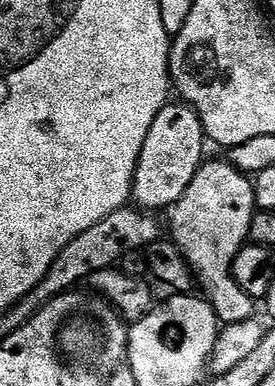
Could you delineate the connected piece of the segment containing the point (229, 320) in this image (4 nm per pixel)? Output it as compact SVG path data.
M228 159L213 160L202 163L200 170L191 178L191 186L179 198L179 202L171 209L173 215L173 233L171 239L177 245L181 255L188 262L193 270L196 283L203 293L204 299L208 300L217 314L218 321L222 325L238 324L244 320L254 319L255 302L233 280L233 263L239 254L239 250L244 248L249 240L251 230L251 218L253 213L258 211L254 181L246 173L239 171L234 164L230 164Z

